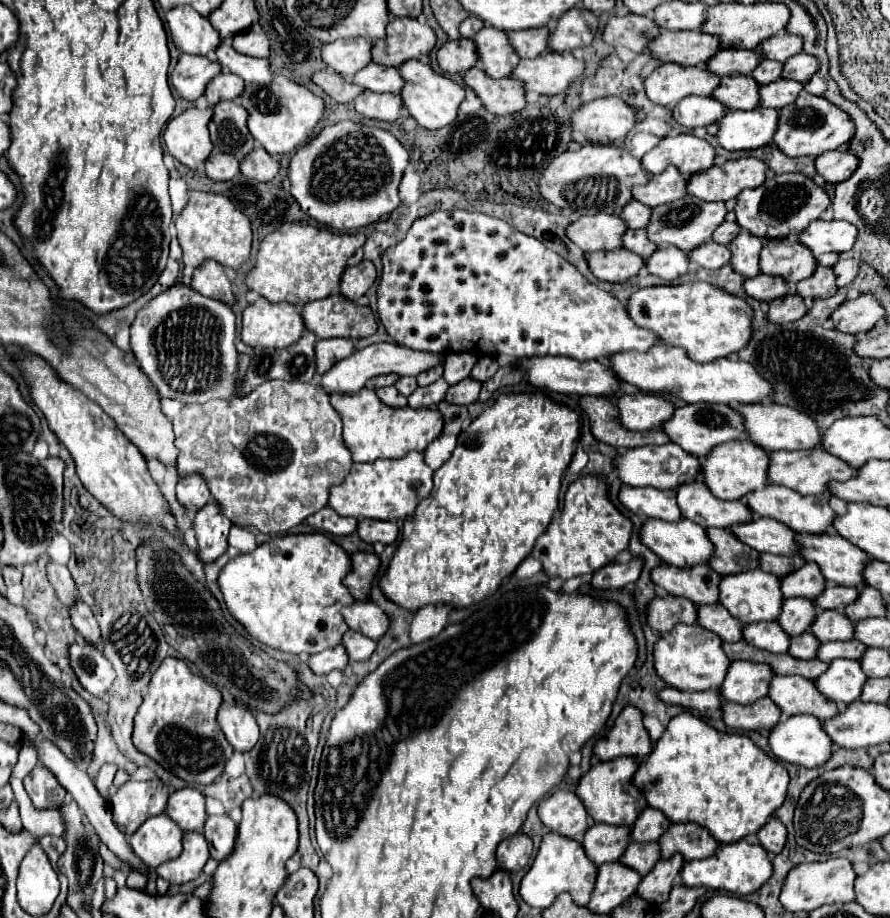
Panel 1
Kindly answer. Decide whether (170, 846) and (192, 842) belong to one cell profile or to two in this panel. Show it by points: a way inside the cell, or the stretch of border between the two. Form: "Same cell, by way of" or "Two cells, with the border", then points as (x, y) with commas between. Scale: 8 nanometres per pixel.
Two cells, with the border (155, 871), (163, 863), (176, 859), (181, 855), (184, 832)

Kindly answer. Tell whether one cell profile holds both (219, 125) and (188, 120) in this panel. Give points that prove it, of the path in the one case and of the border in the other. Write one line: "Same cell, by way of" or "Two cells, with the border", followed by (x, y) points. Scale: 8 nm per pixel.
Two cells, with the border (212, 106), (213, 116), (209, 121), (208, 128), (210, 131), (210, 138), (213, 142), (214, 148)

